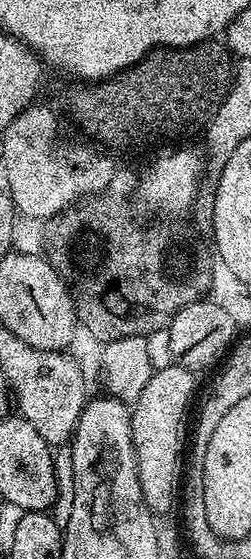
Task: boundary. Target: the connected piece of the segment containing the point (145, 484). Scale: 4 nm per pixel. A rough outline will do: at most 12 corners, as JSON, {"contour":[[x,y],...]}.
{"contour":[[157,368],[132,413],[154,514],[177,503],[197,377]]}

